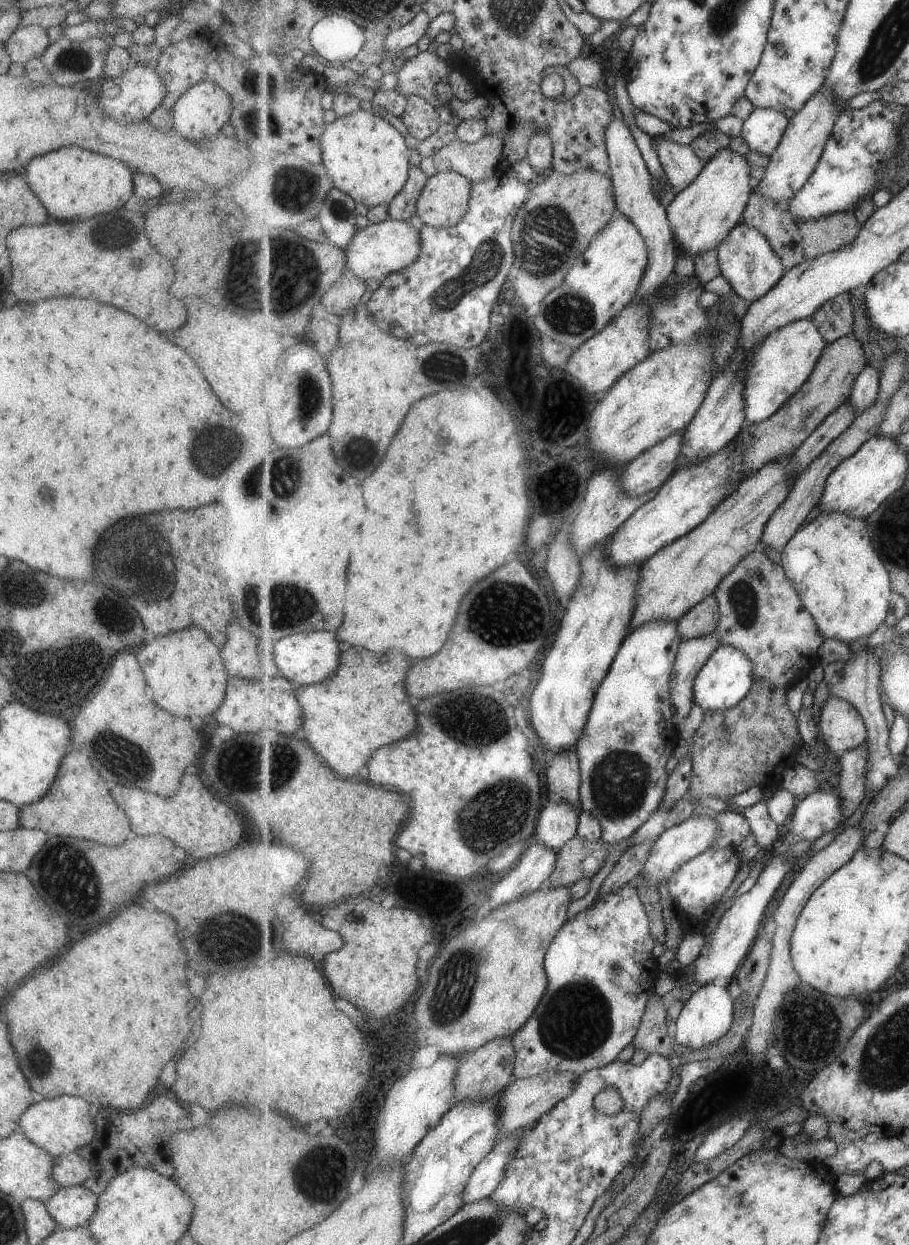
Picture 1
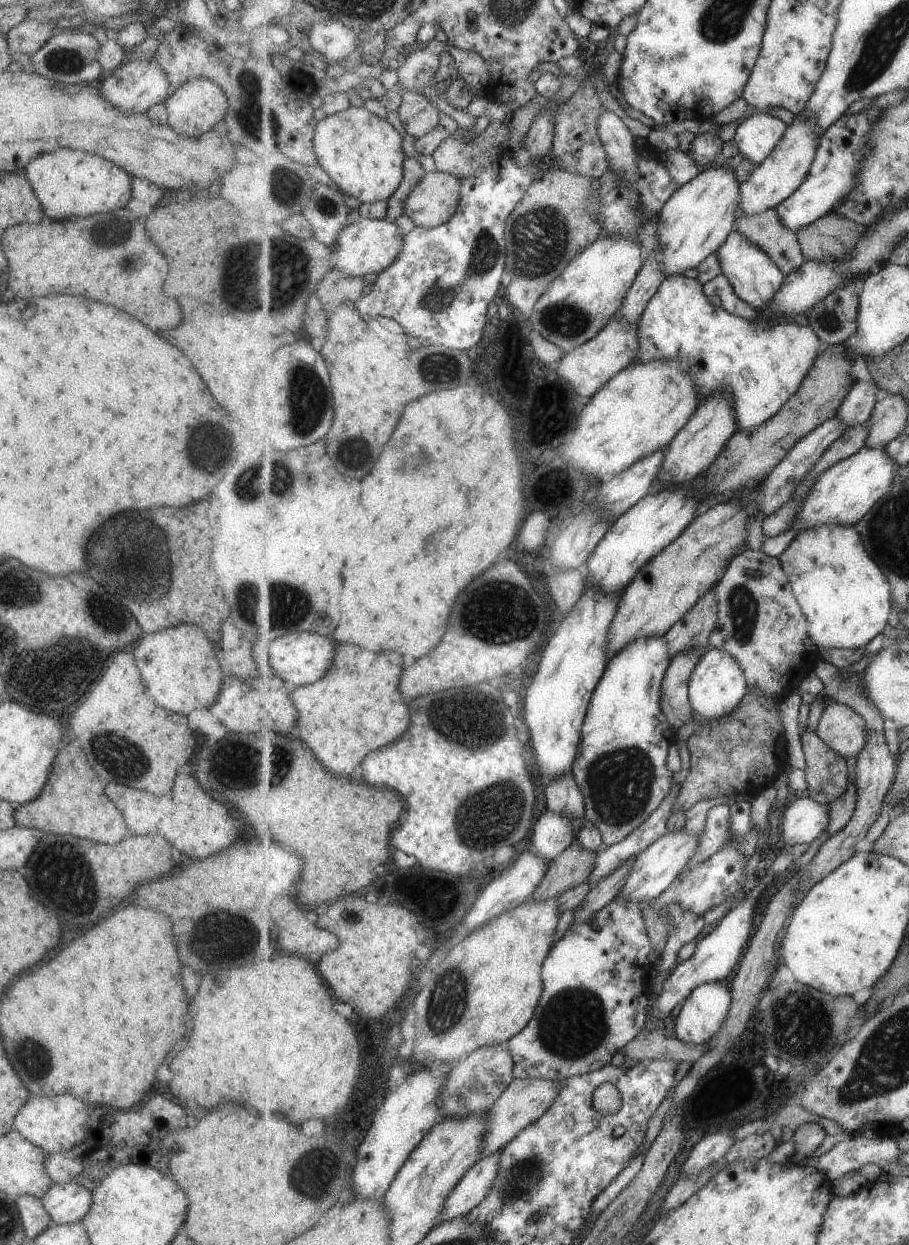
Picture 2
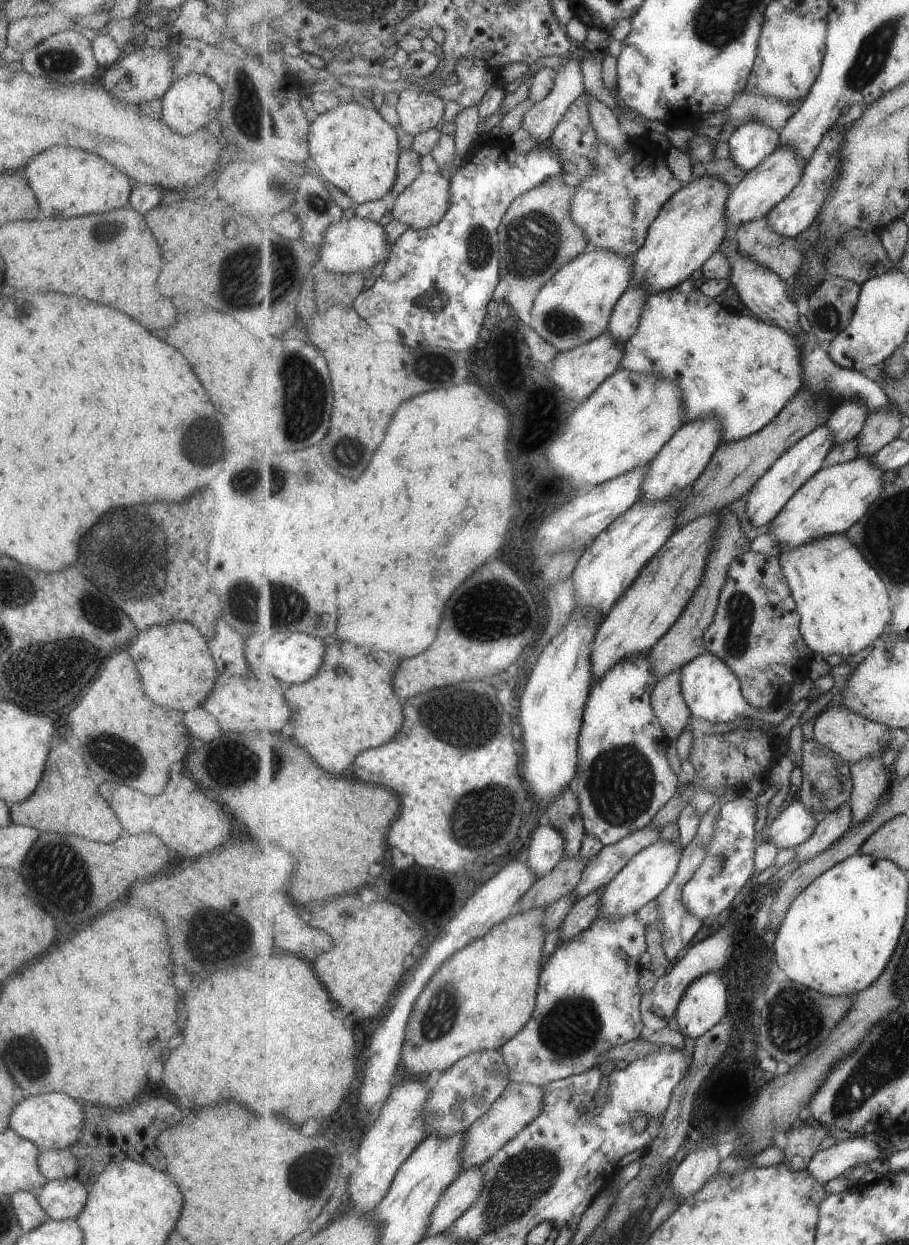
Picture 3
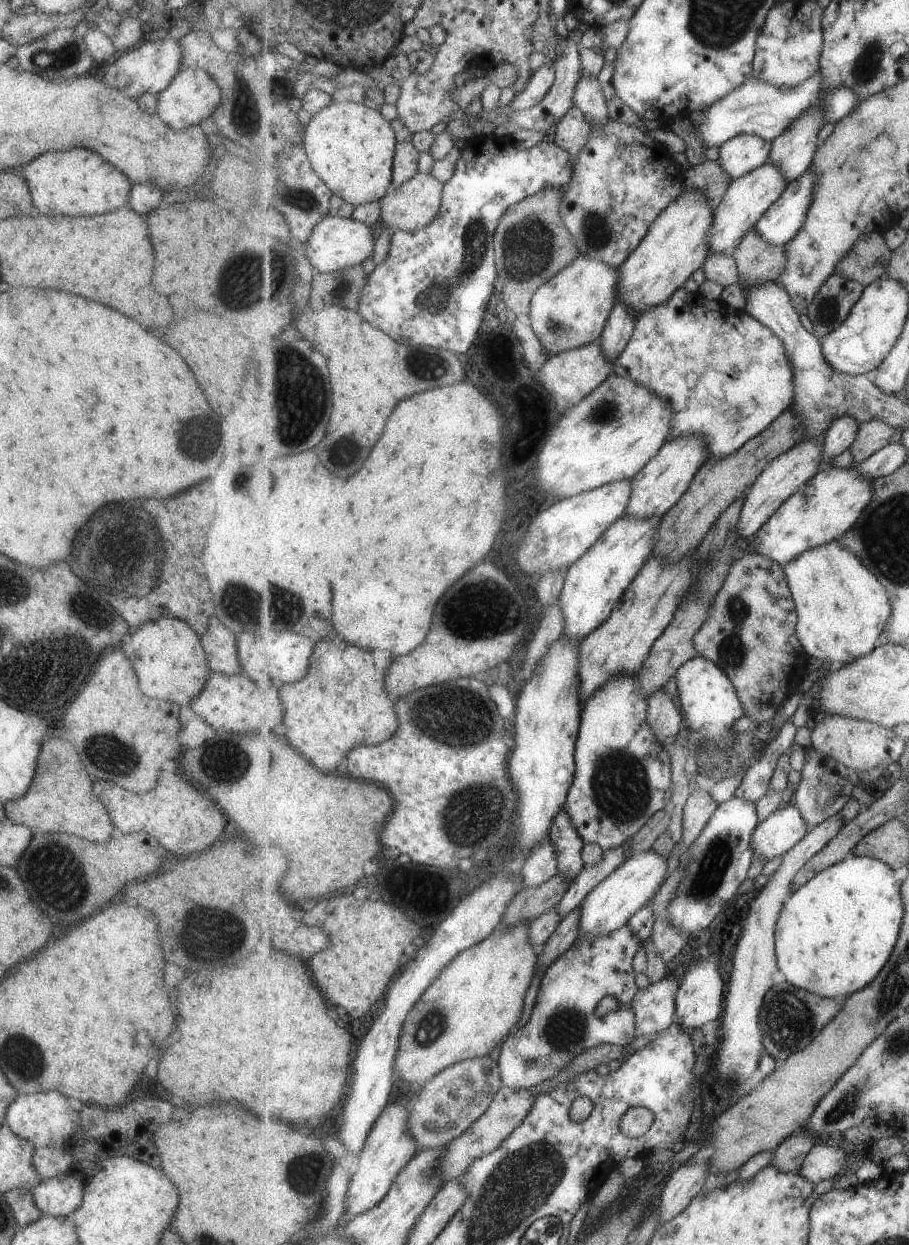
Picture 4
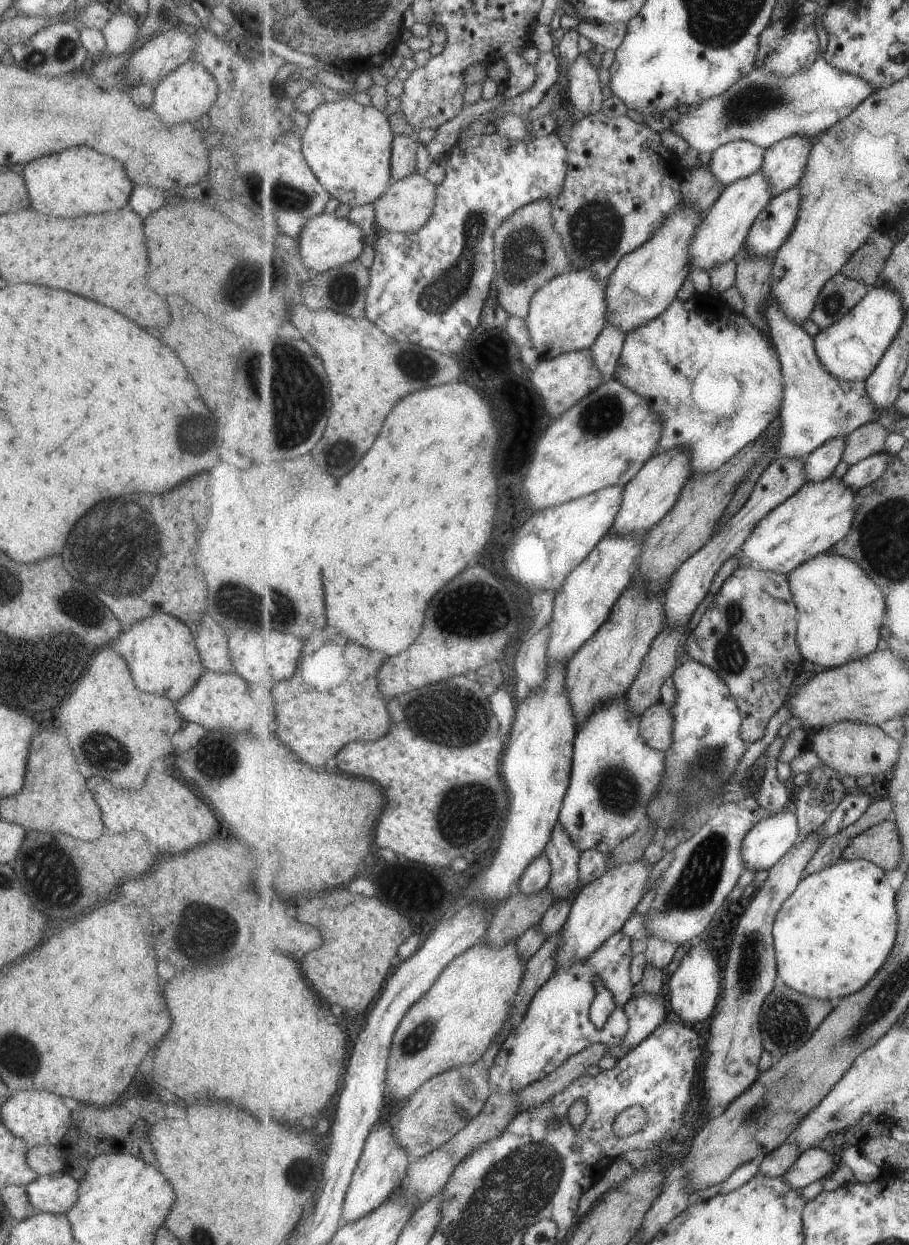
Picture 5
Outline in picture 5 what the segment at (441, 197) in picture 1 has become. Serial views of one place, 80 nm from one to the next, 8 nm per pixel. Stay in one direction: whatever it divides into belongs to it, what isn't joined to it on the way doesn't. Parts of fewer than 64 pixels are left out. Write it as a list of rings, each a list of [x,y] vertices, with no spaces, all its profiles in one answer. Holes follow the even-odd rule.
[[[416,172],[395,181],[385,194],[374,202],[377,224],[391,232],[419,232],[432,219],[433,211],[436,208],[437,187],[425,176]]]

